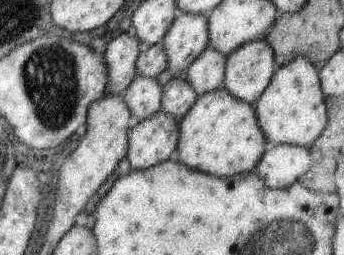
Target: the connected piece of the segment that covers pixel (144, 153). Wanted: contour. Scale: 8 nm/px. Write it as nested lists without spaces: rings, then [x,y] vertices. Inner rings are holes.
[[[158,110],[129,128],[126,159],[132,170],[146,169],[166,161],[177,148],[178,119]]]

